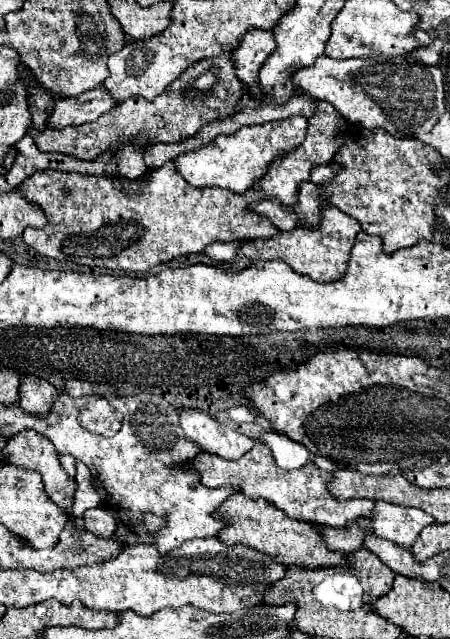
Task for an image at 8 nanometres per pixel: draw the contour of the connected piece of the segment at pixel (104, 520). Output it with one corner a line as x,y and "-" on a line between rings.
94,507
84,513
84,527
96,537
112,537
116,529
116,521
102,507

